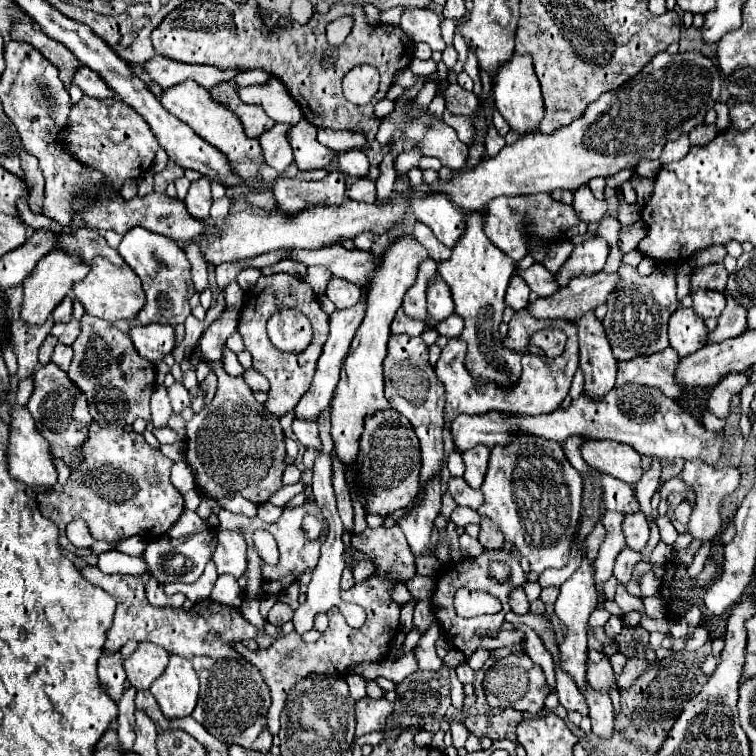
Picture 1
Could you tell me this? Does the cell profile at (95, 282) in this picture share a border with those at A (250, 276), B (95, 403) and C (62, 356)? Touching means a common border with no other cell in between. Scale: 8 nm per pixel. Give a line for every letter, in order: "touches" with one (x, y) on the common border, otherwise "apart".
A: apart
B: touches (99, 318)
C: apart

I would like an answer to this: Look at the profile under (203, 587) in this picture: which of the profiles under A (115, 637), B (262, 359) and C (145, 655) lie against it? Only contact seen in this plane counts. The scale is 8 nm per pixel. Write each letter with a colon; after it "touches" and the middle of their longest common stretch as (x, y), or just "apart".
A: touches (201, 600)
B: apart
C: apart

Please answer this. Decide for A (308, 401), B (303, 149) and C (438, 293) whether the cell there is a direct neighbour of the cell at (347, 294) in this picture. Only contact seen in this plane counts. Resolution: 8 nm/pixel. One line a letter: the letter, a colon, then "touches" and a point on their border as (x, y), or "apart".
A: touches (352, 306)
B: apart
C: apart

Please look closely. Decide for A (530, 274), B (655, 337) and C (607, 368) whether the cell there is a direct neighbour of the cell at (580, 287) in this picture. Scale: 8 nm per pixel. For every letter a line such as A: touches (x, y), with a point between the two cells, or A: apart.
A: touches (552, 294)
B: touches (613, 289)
C: touches (585, 313)

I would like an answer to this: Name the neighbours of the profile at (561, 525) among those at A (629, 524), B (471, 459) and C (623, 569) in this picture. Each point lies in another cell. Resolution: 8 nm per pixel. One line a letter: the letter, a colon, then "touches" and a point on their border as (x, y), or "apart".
A: apart
B: touches (486, 469)
C: apart

